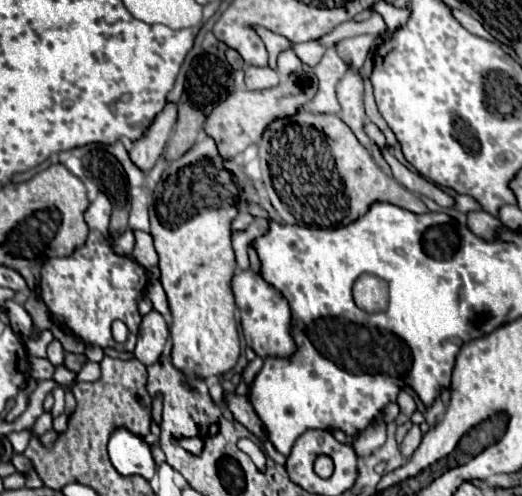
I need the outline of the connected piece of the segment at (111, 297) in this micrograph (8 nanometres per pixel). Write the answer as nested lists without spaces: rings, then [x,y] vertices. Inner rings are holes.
[[[99,192],[97,200],[91,202],[91,206],[85,212],[85,222],[89,226],[89,238],[85,246],[75,250],[67,258],[51,258],[43,264],[41,298],[47,304],[53,320],[67,332],[81,338],[85,344],[95,344],[101,348],[111,346],[117,350],[133,352],[137,342],[137,330],[141,324],[137,298],[147,288],[147,270],[137,262],[133,262],[131,258],[117,256],[111,250],[111,236],[107,230],[109,214],[111,214],[111,204],[107,196]],[[117,318],[123,320],[129,328],[129,338],[123,344],[115,342],[111,334],[111,322]]]

